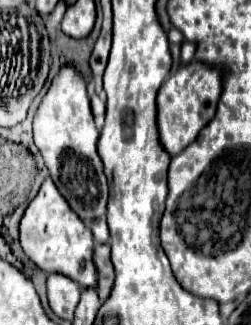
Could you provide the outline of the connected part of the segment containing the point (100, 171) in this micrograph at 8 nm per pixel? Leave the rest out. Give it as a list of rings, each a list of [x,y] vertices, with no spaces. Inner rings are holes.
[[[64,66],[60,70],[44,96],[34,116],[34,142],[50,170],[50,178],[76,216],[86,222],[86,226],[104,218],[108,204],[108,180],[104,164],[96,152],[98,130],[86,94],[86,82],[72,66]]]

